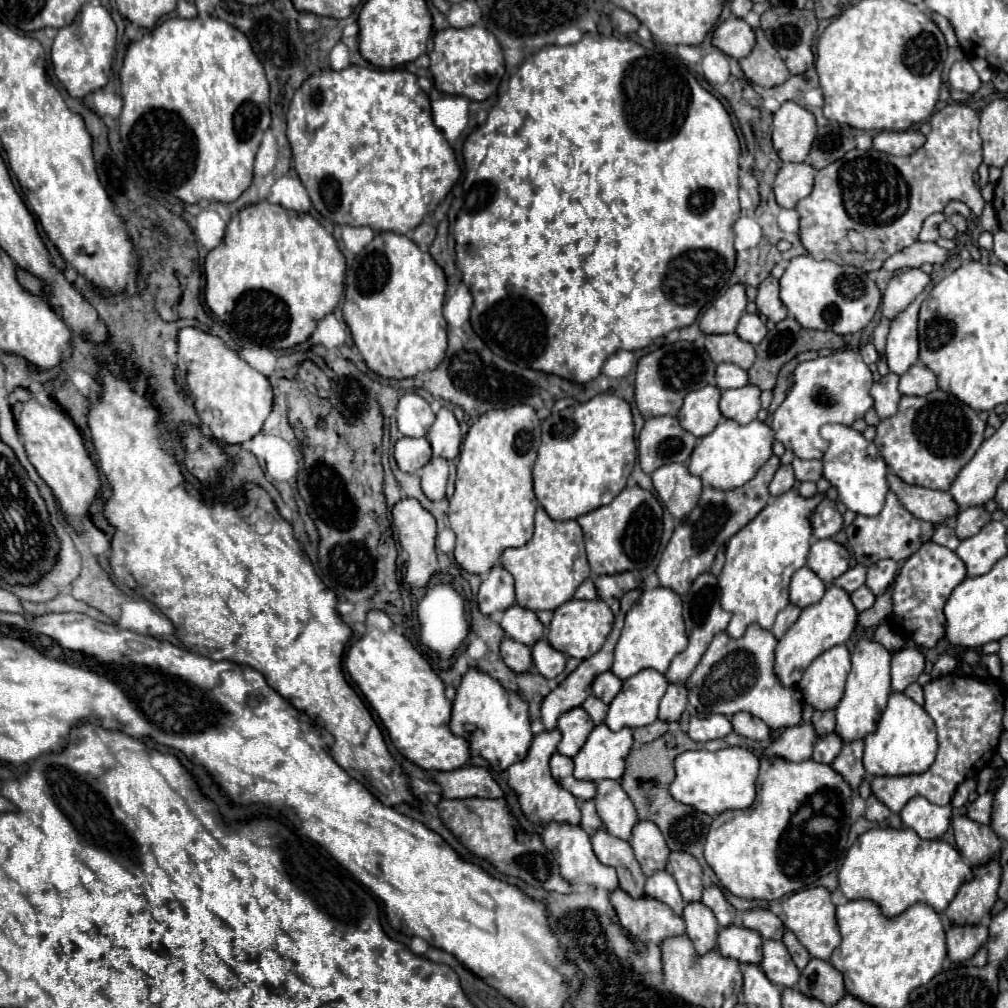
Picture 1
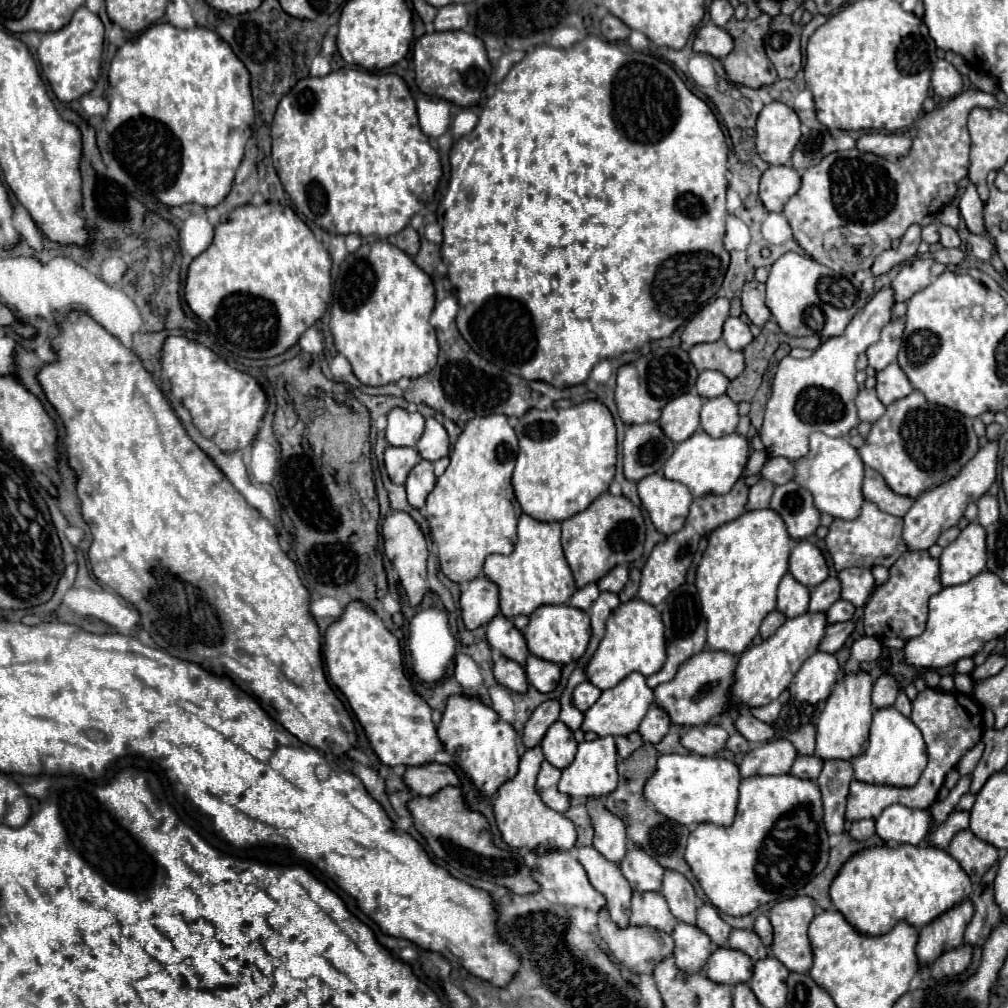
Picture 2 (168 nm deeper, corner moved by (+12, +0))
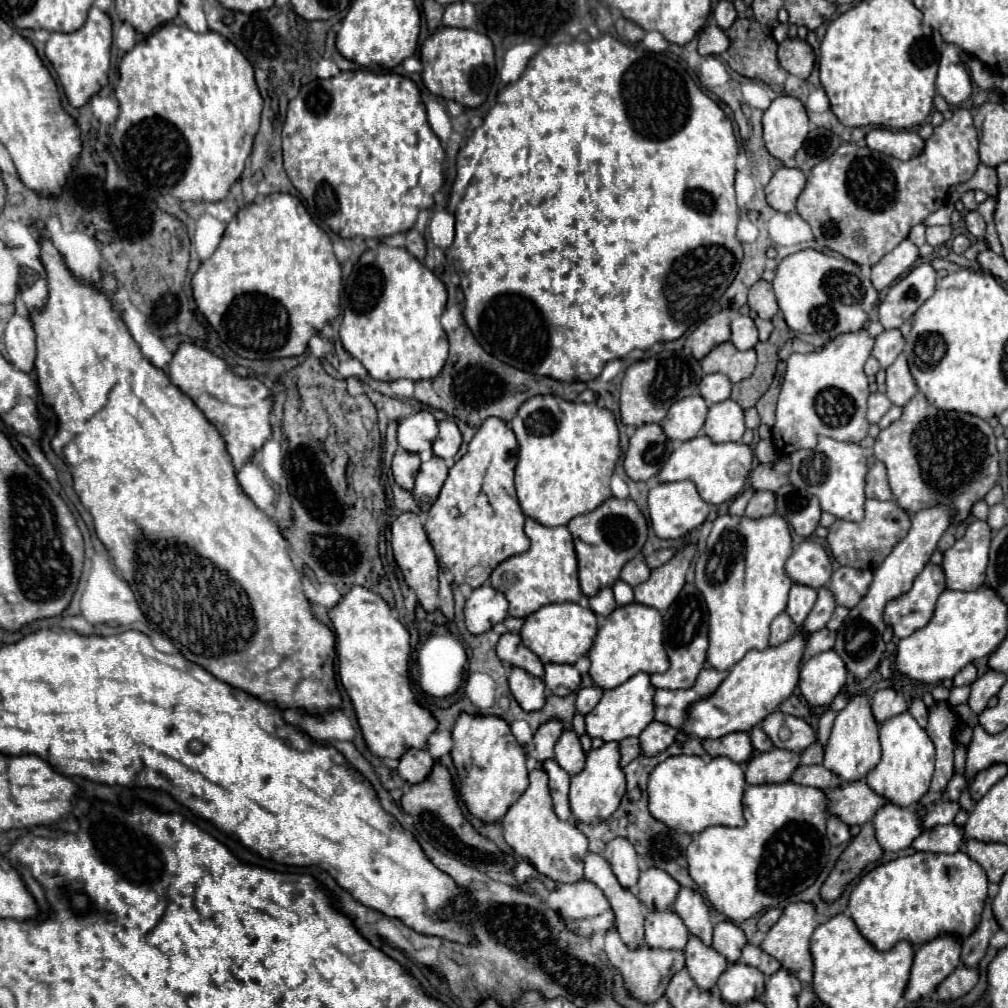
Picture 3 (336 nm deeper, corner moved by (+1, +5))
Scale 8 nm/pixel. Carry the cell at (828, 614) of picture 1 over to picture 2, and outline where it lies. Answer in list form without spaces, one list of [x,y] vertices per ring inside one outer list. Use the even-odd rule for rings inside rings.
[[[824,612],[818,614],[800,614],[796,618],[788,618],[768,640],[758,646],[748,648],[738,662],[736,682],[732,686],[732,704],[736,706],[764,706],[776,700],[790,684],[798,668],[810,654],[818,650],[818,642],[822,642],[828,620]]]

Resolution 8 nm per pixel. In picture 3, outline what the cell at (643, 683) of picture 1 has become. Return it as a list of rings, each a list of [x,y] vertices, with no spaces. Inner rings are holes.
[[[637,673],[631,679],[627,679],[623,685],[603,691],[603,697],[597,703],[597,707],[589,715],[585,715],[587,735],[591,739],[599,737],[605,743],[609,741],[619,743],[625,737],[639,737],[639,733],[653,721],[653,693],[655,689],[649,683],[647,673]]]

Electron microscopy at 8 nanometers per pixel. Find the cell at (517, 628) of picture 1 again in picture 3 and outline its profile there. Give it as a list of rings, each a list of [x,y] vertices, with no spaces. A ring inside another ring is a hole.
[[[505,633],[501,635],[499,643],[497,643],[497,657],[505,663],[509,663],[511,667],[519,667],[523,671],[527,671],[533,677],[543,679],[543,663],[539,661],[539,657],[535,653],[531,653],[519,639],[517,633]]]

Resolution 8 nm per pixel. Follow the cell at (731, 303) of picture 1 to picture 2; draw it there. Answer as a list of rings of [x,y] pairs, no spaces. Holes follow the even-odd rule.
[[[716,298],[710,304],[706,304],[684,328],[682,342],[694,346],[702,342],[714,342],[722,336],[724,320],[730,312],[730,300],[728,298]]]

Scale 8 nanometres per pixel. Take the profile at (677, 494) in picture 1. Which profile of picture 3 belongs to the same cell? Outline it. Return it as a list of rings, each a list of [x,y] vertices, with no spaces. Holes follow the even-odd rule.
[[[691,481],[677,483],[657,483],[649,491],[649,517],[653,531],[659,539],[679,539],[685,533],[697,529],[709,513],[709,505],[699,497],[697,487]]]

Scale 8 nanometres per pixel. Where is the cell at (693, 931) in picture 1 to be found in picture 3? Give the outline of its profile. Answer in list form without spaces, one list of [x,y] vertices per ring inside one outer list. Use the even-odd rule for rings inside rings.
[[[689,937],[689,943],[685,947],[687,957],[687,971],[697,983],[701,991],[715,989],[717,977],[727,969],[725,957],[721,957],[713,947],[707,947],[701,943],[699,937]]]

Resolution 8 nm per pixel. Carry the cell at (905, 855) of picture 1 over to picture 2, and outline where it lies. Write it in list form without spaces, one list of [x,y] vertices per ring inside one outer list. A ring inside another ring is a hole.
[[[872,846],[858,850],[838,870],[830,884],[830,898],[838,912],[862,934],[880,936],[892,930],[898,920],[906,920],[916,928],[938,918],[954,904],[966,900],[972,882],[962,866],[936,846]]]

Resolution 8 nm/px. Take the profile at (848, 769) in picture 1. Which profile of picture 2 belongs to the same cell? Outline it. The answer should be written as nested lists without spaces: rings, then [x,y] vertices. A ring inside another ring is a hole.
[[[826,760],[818,776],[818,786],[824,800],[824,824],[828,834],[844,830],[846,822],[846,794],[854,778],[852,764],[848,760]]]

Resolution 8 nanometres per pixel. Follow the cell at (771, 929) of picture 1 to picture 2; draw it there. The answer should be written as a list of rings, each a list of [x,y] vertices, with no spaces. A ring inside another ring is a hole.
[[[734,928],[728,938],[728,946],[746,952],[754,962],[760,958],[768,956],[768,948],[760,942],[758,934],[754,930],[744,930],[744,928]]]

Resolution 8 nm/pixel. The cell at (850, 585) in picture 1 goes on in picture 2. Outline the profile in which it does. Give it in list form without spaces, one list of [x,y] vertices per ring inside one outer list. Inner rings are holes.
[[[836,576],[826,578],[826,582],[810,590],[810,612],[828,610],[836,600],[840,600],[840,592],[842,592],[842,586],[838,586],[838,578]]]

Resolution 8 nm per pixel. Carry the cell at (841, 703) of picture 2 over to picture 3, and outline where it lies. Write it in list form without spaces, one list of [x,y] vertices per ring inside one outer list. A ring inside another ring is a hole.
[[[863,695],[851,697],[847,707],[843,711],[839,711],[835,717],[831,737],[829,737],[829,743],[825,749],[823,765],[831,773],[841,777],[843,781],[859,781],[869,773],[869,769],[873,769],[873,765],[877,765],[879,759],[881,759],[879,727],[873,719],[869,697],[863,697]]]

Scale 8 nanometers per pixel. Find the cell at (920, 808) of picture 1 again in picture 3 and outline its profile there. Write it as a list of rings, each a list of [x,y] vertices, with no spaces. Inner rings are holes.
[[[885,803],[873,815],[875,837],[883,851],[901,851],[911,847],[913,839],[921,835],[921,821],[915,809],[903,809],[893,803]]]

